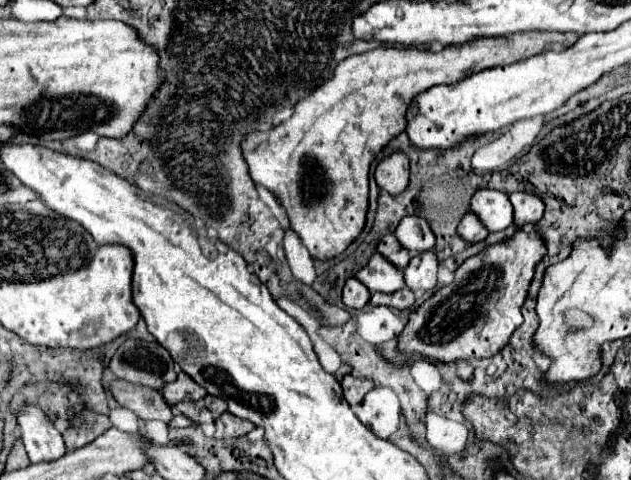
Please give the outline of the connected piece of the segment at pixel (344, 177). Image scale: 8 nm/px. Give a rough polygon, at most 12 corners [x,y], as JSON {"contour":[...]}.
{"contour":[[561,32],[337,64],[251,132],[253,182],[311,256],[363,232],[369,166],[413,98],[571,46]]}

